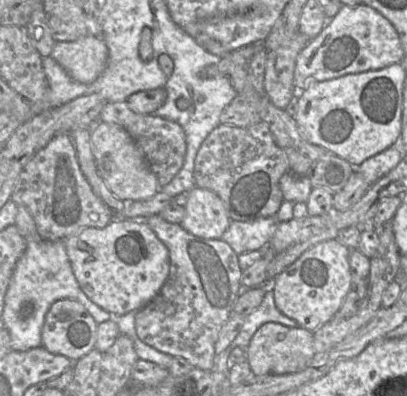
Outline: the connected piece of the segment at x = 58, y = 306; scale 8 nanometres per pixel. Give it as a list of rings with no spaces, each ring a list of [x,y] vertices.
[[[69,299],[58,300],[51,305],[45,316],[41,331],[42,347],[75,362],[95,349],[97,325],[80,303]]]

